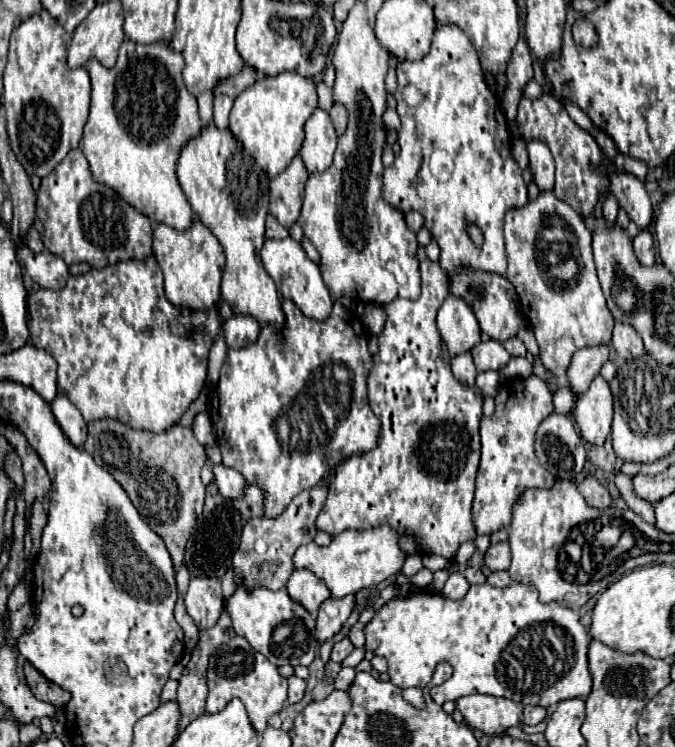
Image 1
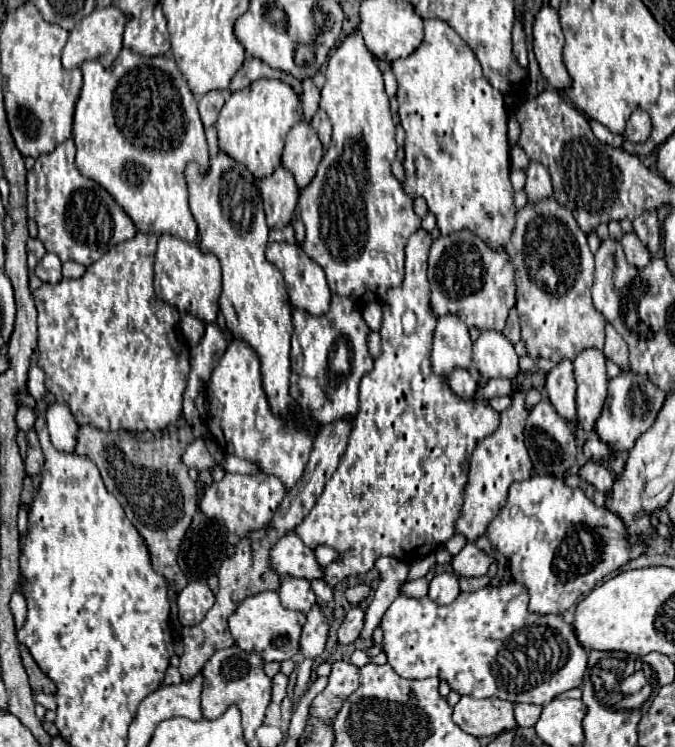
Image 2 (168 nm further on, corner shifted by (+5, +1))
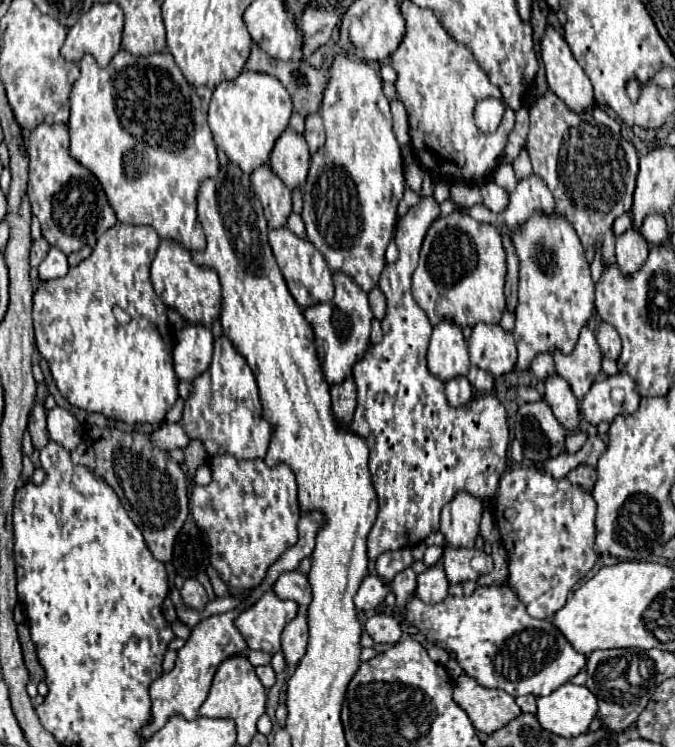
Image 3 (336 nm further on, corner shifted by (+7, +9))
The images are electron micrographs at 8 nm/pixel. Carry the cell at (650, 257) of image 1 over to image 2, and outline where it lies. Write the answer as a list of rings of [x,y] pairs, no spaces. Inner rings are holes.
[[[627,233],[623,239],[621,239],[621,245],[625,249],[625,257],[631,265],[635,265],[637,269],[643,269],[649,265],[651,261],[651,255],[647,251],[647,247],[639,241],[639,237],[635,237],[635,233]]]

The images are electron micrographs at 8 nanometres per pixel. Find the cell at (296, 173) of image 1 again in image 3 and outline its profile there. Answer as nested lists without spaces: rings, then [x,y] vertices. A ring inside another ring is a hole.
[[[261,165],[253,173],[251,173],[251,187],[263,205],[269,229],[285,227],[287,217],[291,213],[291,191],[273,173],[273,169],[269,169],[269,165]],[[253,173],[255,173],[255,181],[253,181]]]

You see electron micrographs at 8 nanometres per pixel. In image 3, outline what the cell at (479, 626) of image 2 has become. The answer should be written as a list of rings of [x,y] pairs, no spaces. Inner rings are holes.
[[[489,585],[489,587],[477,587],[473,595],[469,597],[453,597],[447,595],[443,601],[435,605],[423,603],[417,595],[413,595],[405,603],[405,611],[395,613],[397,623],[407,623],[417,627],[427,643],[445,649],[451,653],[457,663],[461,665],[463,673],[473,677],[481,687],[487,689],[503,689],[513,697],[519,695],[549,695],[555,691],[559,685],[567,683],[571,677],[575,677],[583,667],[585,667],[585,655],[573,649],[573,645],[565,639],[565,635],[549,621],[549,619],[535,619],[527,613],[523,601],[513,593],[509,585]]]

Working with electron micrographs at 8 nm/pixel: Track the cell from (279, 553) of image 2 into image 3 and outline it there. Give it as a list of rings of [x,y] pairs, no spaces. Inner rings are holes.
[[[213,455],[209,465],[213,481],[193,489],[191,513],[209,537],[211,565],[227,581],[231,595],[239,595],[243,589],[257,587],[269,565],[297,543],[297,481],[285,463],[269,469],[263,459],[245,461],[233,455]]]

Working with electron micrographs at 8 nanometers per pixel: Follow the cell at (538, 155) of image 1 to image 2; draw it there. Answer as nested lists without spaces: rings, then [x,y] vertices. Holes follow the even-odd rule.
[[[531,163],[529,165],[525,191],[527,191],[527,201],[529,203],[537,203],[537,201],[547,199],[547,197],[553,195],[551,177],[549,177],[547,169],[543,169],[543,165],[539,165],[539,163]]]

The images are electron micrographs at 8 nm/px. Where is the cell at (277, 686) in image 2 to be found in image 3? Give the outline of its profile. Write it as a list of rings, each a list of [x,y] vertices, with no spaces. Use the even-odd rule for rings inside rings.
[[[265,665],[265,667],[257,667],[257,677],[261,679],[261,683],[269,689],[275,685],[275,671],[271,665]]]

